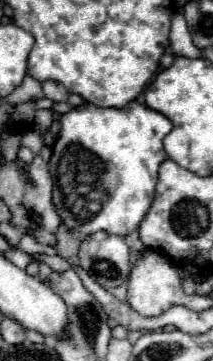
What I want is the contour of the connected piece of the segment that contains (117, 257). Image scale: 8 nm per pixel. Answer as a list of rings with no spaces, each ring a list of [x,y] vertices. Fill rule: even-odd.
[[[99,231],[87,237],[79,249],[81,267],[107,291],[127,281],[131,263],[123,237]]]

